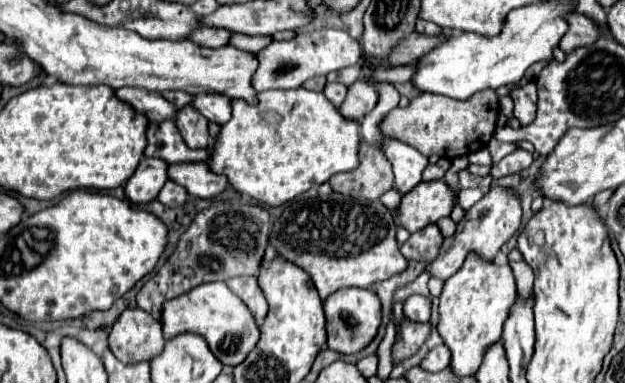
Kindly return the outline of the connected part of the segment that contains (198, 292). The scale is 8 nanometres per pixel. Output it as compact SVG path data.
M225 282L221 284L203 284L193 290L189 290L185 296L179 296L177 300L167 300L163 304L163 338L171 340L173 336L191 332L205 338L211 352L225 364L225 366L237 366L251 348L255 348L259 340L259 328L249 312L249 308L235 296Z

